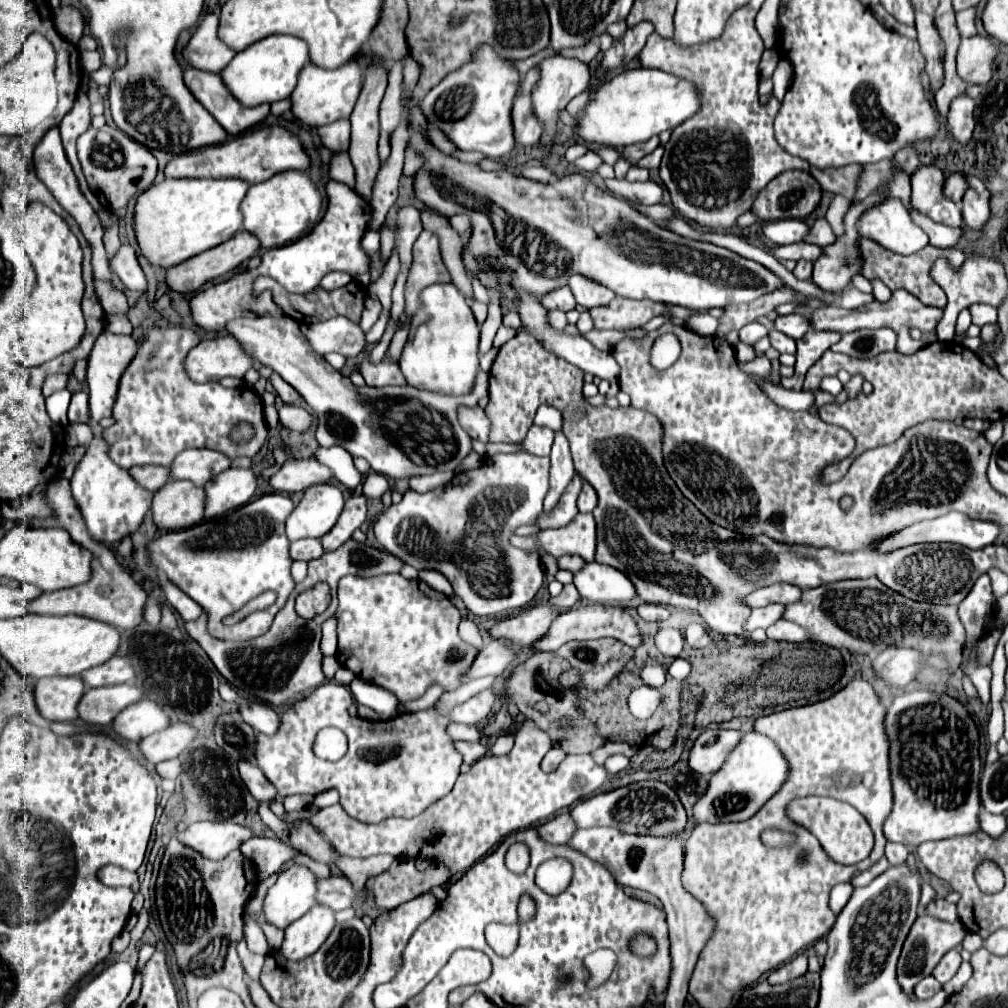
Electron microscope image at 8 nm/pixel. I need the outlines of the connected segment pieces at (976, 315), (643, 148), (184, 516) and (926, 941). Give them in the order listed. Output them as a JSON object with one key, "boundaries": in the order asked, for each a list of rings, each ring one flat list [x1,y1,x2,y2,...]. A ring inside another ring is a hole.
{"boundaries":[[[971,304,969,312,971,312,971,318,973,318,973,324,977,324,977,326,997,322,997,308,993,308,989,304]],[[655,136,655,138,651,138,651,140,647,140,647,142,641,142,641,144,631,144,631,146,625,146,623,148,623,158,629,162,629,164,637,164,643,156,647,156,647,154,651,154,655,148,659,146,659,138]],[[169,480,153,494,153,522,159,530,185,530,203,520,205,490,187,480]],[[919,916,903,944,899,962,897,962,897,982,901,986,901,990,905,994,913,992,913,986,923,980,925,976,929,976,933,972,933,968,939,964,939,960,943,958,945,952,949,952,953,946,961,944,965,932,961,926,949,926,947,922,941,922,937,918,929,918,929,916]]]}

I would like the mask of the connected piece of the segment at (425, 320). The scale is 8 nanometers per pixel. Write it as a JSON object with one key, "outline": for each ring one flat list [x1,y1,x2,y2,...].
{"outline":[[453,282,431,284,419,294,419,298,421,308,411,320,409,340,399,362,403,376,407,378,409,386,417,386,423,390,455,396,471,392,479,370,479,326,473,318,471,308]]}

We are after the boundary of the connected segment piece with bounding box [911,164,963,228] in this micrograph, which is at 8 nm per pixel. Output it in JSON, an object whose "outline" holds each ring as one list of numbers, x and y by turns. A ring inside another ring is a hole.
{"outline":[[919,166,911,176,911,188,911,204,917,210,945,226,961,226,961,208,943,196,943,172,937,166]]}

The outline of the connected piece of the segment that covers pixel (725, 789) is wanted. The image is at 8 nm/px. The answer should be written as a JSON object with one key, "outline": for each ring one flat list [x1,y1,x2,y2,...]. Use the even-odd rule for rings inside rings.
{"outline":[[745,732,737,748,729,752,723,766,707,780,705,792,693,804,695,826,703,822,717,824,749,820,769,800,769,796,773,796,777,788,781,788,787,772,789,768,785,764,785,758,781,756,781,750,773,744,773,740,757,732]]}

